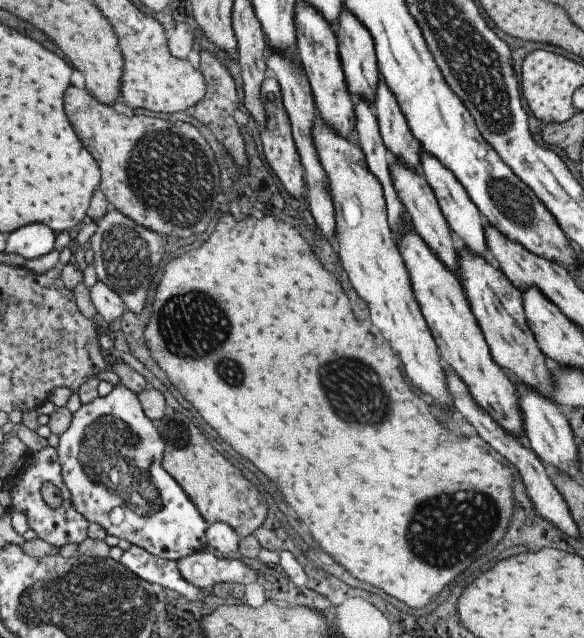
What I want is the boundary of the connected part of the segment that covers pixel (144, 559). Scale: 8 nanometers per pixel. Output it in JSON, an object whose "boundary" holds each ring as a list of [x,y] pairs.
{"boundary":[[[130,546],[122,551],[119,563],[147,583],[157,583],[163,588],[172,589],[189,601],[203,599],[204,590],[187,583],[179,575],[176,561],[156,558],[140,547]]]}

